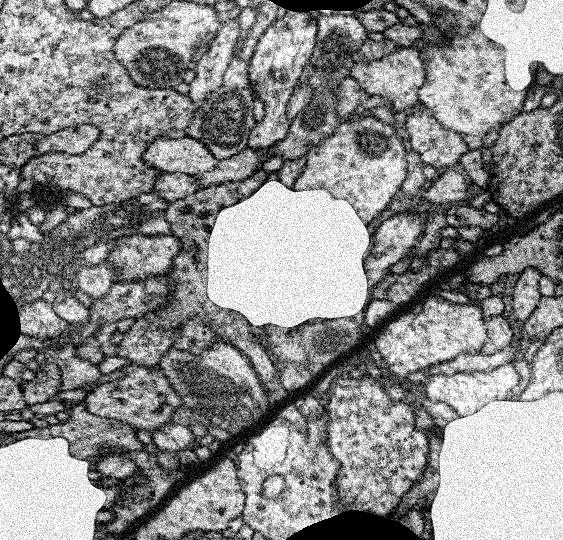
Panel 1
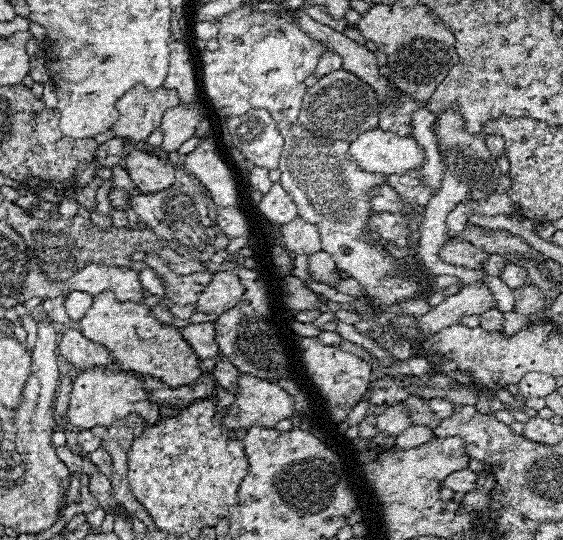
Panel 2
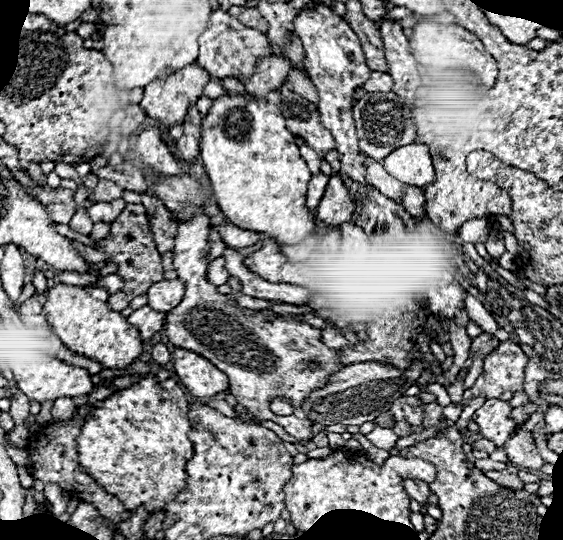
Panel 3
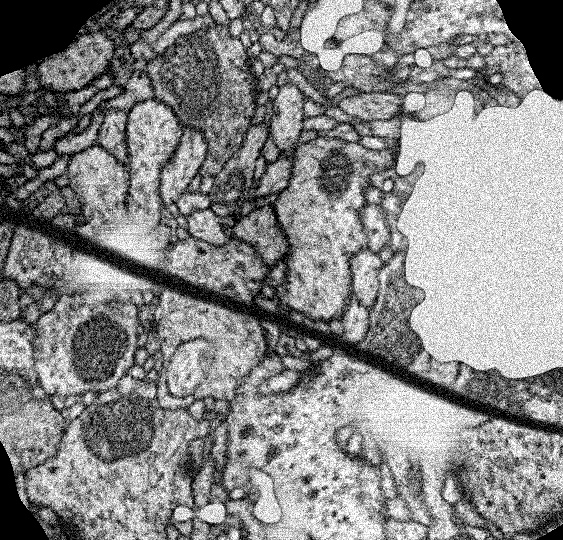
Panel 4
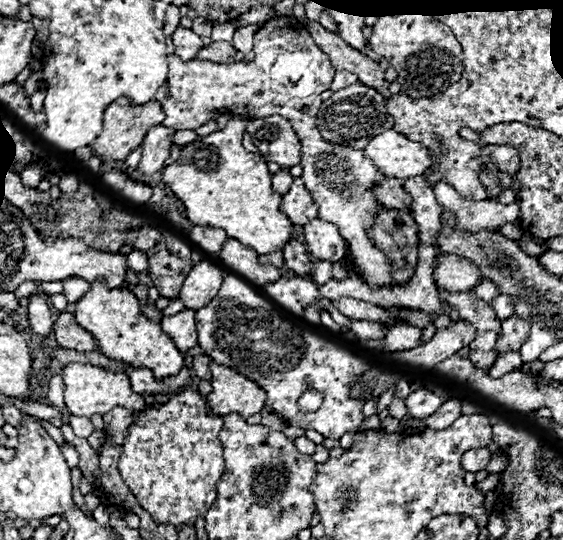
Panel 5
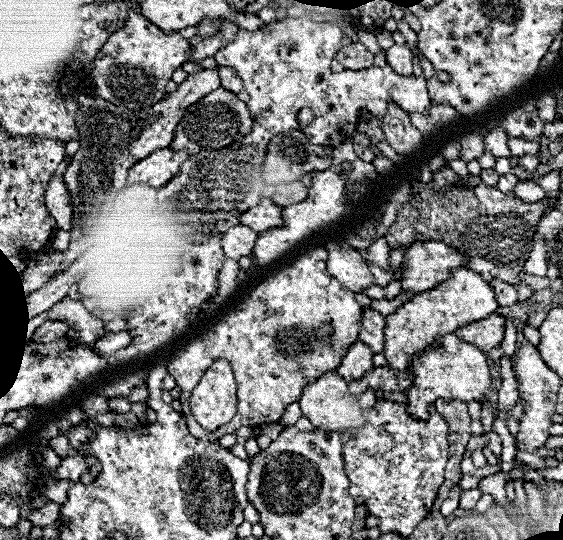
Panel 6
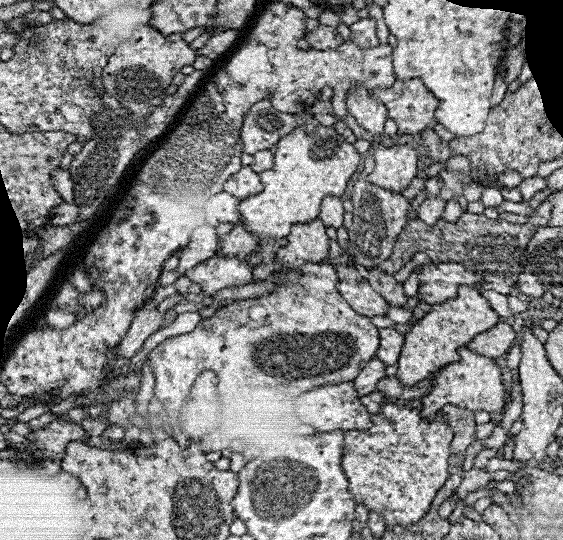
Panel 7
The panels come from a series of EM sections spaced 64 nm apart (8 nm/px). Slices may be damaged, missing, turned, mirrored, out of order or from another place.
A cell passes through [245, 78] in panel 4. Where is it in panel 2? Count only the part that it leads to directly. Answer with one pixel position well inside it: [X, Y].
[70, 242]

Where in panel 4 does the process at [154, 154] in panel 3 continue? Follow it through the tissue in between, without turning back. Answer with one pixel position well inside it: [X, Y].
[286, 120]

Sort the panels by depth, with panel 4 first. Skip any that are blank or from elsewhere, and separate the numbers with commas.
4, 6, 7, 2, 5, 3, 1

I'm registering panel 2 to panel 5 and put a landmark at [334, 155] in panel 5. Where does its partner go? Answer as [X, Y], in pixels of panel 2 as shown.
[312, 154]

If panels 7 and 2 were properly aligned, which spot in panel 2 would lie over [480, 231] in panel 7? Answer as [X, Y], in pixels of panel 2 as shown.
[70, 229]

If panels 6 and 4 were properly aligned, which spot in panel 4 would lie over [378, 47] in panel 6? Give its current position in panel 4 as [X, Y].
[460, 83]

